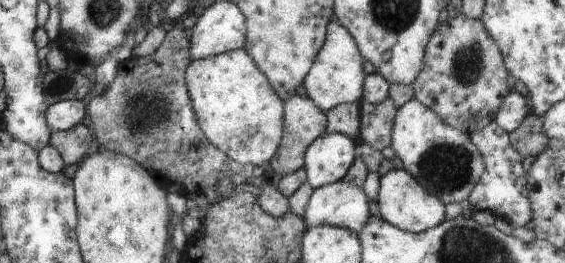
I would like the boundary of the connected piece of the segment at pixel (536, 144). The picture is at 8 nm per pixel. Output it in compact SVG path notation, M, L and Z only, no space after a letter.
M534 113L526 115L522 125L510 133L513 146L523 157L539 156L548 147L548 139L543 130L543 118Z

